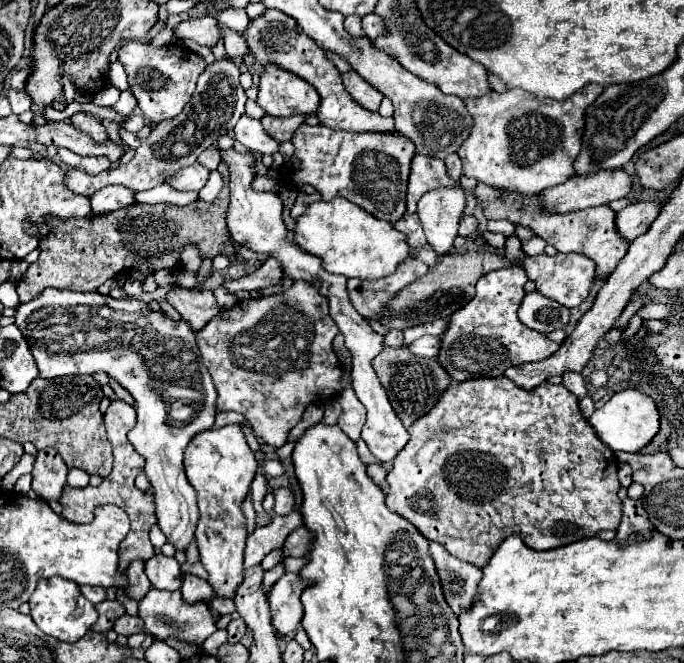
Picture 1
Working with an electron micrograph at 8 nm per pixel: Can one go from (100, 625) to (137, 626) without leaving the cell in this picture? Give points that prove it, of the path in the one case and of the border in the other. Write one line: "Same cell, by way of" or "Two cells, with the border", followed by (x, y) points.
Two cells, with the border (113, 629), (115, 622), (121, 616), (123, 616), (123, 614), (126, 614)

